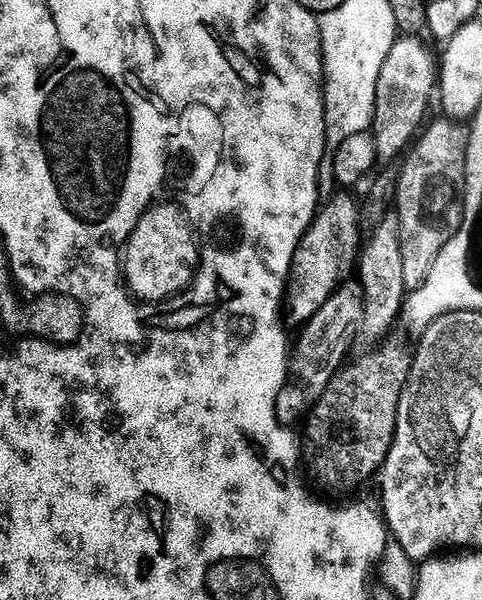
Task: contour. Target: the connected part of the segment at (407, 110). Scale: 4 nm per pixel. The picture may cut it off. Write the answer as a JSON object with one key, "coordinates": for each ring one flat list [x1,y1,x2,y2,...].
{"coordinates":[[396,38,391,52,385,57,385,65,381,65,375,89,373,118,375,153,380,160,398,160,399,150,403,146,406,148,424,126,423,118,427,115,427,87,434,88,437,83,437,59,435,55,431,56,425,43,422,38]]}

